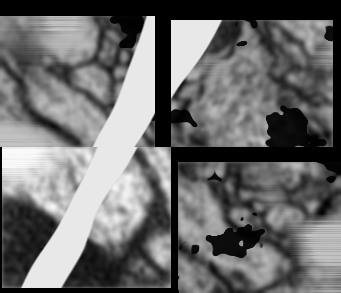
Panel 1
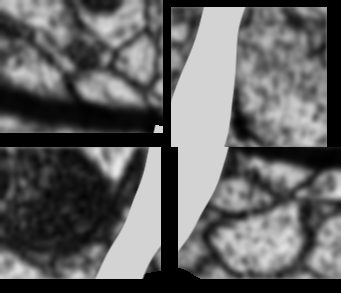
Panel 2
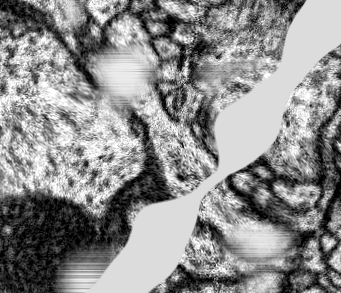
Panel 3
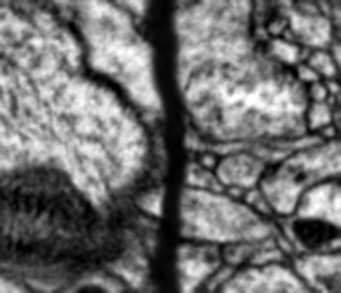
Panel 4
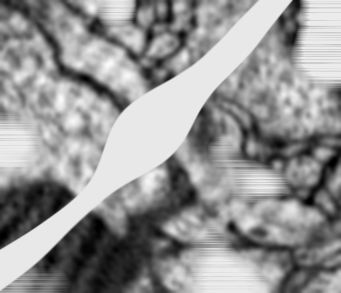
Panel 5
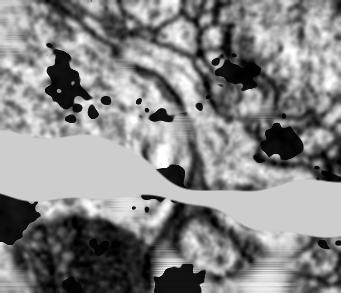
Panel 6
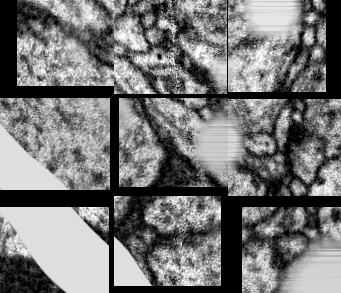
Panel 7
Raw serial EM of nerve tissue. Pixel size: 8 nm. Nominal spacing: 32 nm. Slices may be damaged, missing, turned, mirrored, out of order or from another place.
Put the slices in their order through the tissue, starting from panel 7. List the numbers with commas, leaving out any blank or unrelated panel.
7, 3, 2, 6, 1, 5, 4

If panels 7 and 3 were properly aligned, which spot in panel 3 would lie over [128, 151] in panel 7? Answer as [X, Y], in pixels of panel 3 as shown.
[116, 162]

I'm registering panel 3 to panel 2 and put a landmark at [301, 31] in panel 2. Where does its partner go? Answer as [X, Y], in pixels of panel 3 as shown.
[270, 1]

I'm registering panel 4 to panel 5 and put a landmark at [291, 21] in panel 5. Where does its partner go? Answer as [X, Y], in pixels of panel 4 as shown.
[264, 30]

